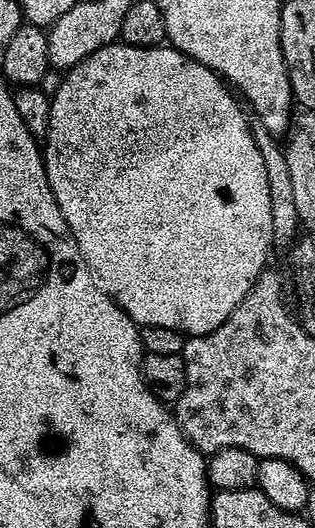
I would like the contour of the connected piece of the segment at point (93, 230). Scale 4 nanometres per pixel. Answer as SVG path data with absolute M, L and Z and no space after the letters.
M121 43L100 47L92 51L88 59L62 73L60 91L56 91L56 95L50 98L44 160L52 195L56 195L60 215L64 215L64 223L68 223L72 239L76 239L76 247L80 247L80 255L84 255L84 263L88 263L98 286L139 327L172 327L172 331L186 337L199 337L216 331L216 327L220 327L220 323L224 323L224 319L228 319L228 315L236 311L244 295L252 291L252 283L256 283L262 270L267 268L270 247L275 244L268 174L264 158L253 138L251 122L242 114L241 108L243 106L232 92L231 86L218 74L166 43L151 49Z

